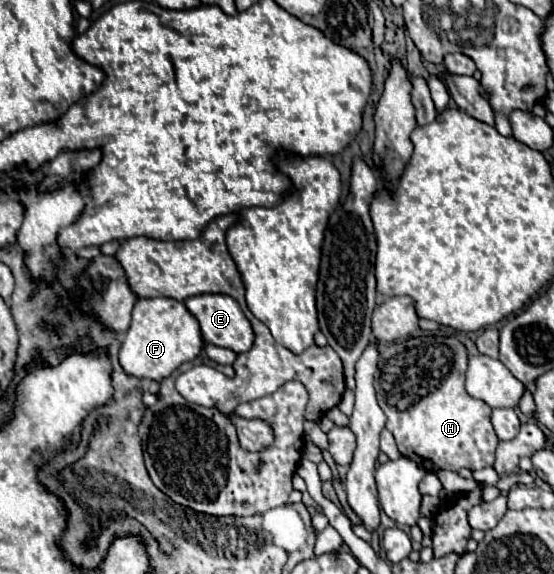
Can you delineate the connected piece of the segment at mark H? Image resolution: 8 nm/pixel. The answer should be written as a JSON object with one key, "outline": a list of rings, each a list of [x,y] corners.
{"outline":[[[442,335],[410,337],[402,343],[392,343],[380,355],[374,387],[378,405],[388,417],[386,429],[394,435],[402,457],[412,459],[414,463],[418,463],[418,467],[426,471],[436,469],[460,471],[462,467],[478,471],[494,465],[494,451],[498,445],[498,437],[490,423],[492,409],[484,401],[478,401],[466,393],[464,389],[466,365],[468,365],[466,347],[456,337],[442,337]]]}

